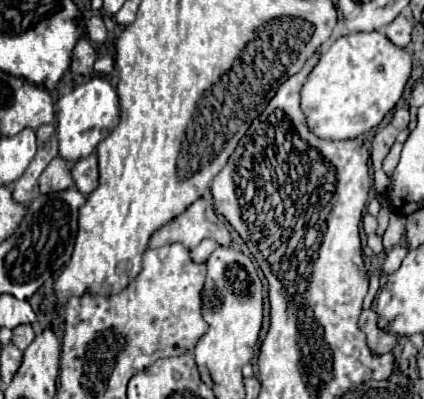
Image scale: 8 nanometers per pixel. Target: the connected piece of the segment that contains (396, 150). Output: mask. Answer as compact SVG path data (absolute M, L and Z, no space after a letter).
M396 142L396 144L392 146L392 150L388 152L388 156L384 158L384 172L386 172L386 176L390 176L390 174L394 172L396 164L398 164L398 158L400 158L400 150L402 150L402 144Z

